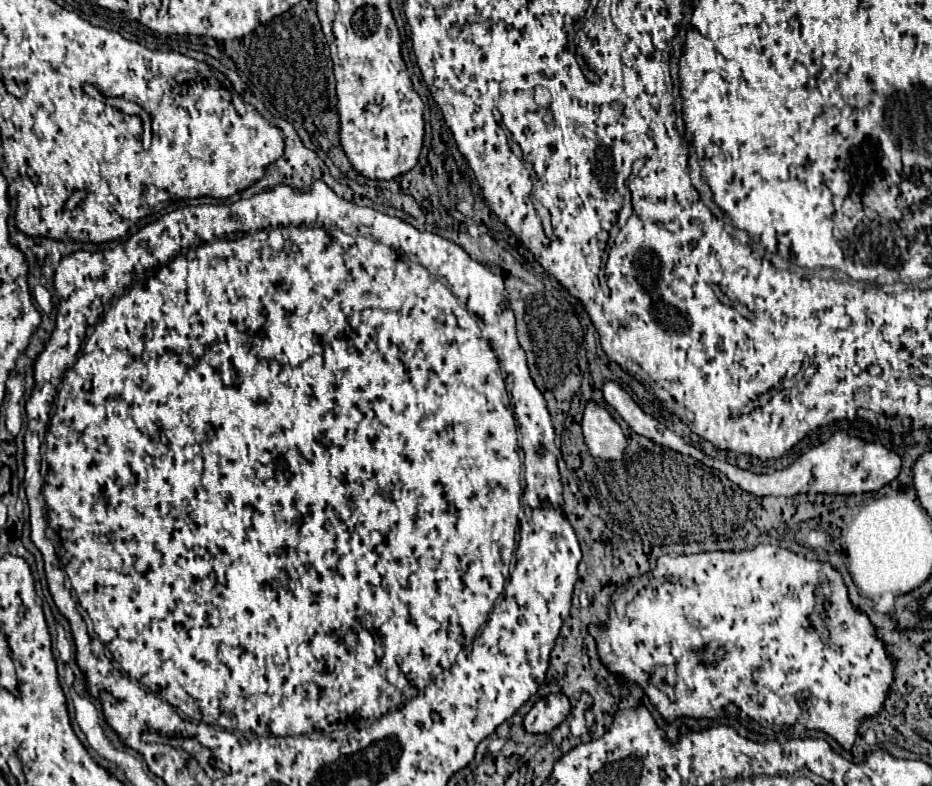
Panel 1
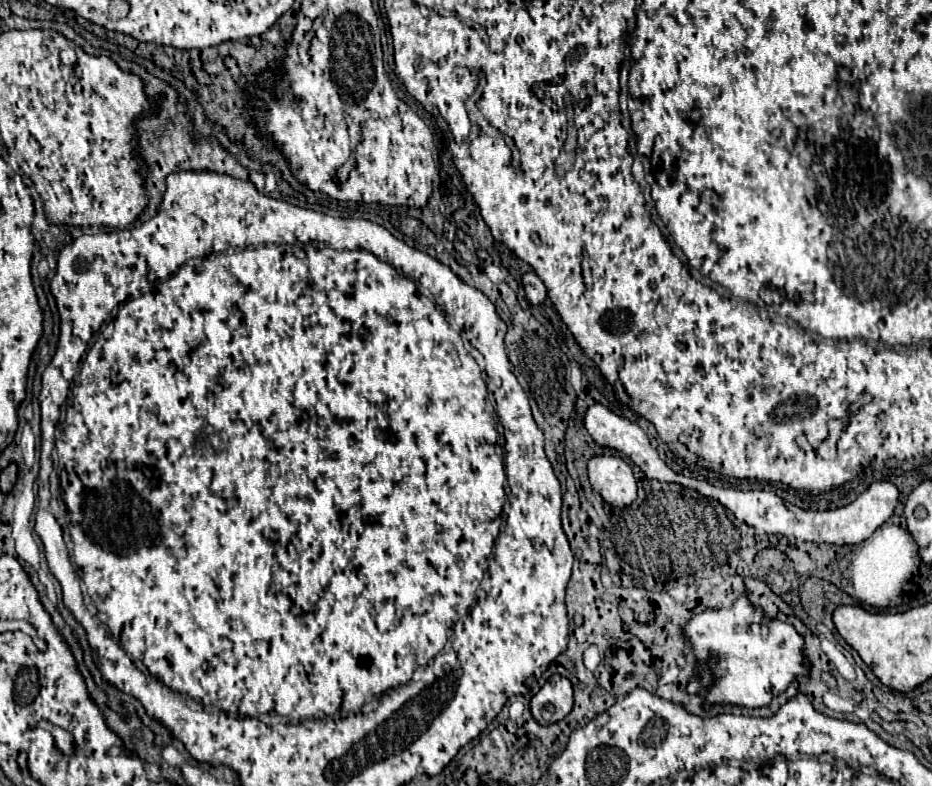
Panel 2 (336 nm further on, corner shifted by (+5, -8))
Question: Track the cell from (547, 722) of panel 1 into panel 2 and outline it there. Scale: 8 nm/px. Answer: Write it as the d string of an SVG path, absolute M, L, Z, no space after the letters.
M553 674L531 698L531 714L541 726L563 720L573 708L573 686L561 674Z

